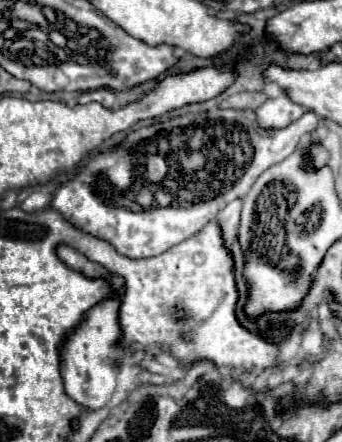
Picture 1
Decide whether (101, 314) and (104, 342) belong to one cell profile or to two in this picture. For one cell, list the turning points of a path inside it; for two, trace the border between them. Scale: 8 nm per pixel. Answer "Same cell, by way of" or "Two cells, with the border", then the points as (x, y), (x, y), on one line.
Same cell, by way of (106, 334)

